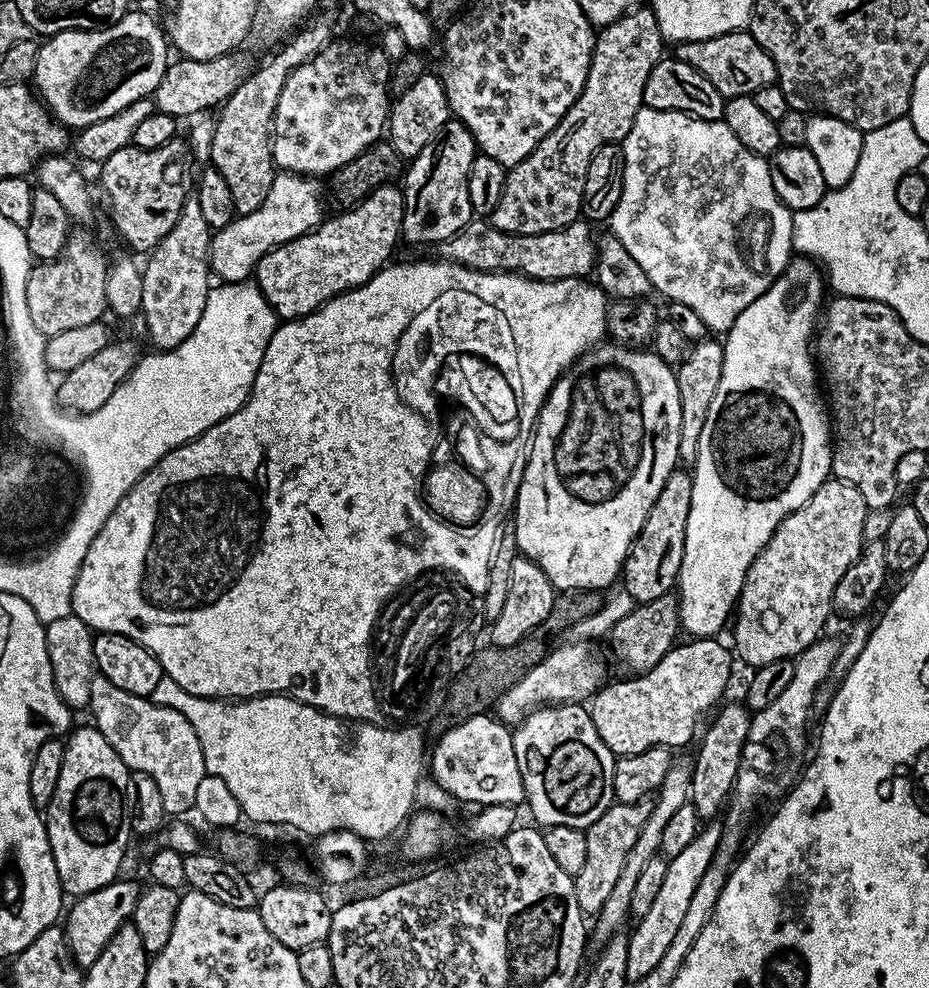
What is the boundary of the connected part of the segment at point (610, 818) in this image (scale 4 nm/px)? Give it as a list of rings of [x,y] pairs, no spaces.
[[[645,798],[633,804],[614,802],[586,830],[586,862],[582,870],[574,877],[576,881],[576,897],[578,906],[585,917],[595,917],[602,910],[606,898],[610,898],[610,890],[618,883],[618,874],[622,874],[622,866],[626,863],[626,854],[630,854],[634,842],[638,842],[638,834],[642,826],[646,826],[646,818],[650,818],[652,800]]]

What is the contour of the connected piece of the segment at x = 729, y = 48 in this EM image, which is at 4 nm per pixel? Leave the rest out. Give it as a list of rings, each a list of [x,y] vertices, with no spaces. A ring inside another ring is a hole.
[[[747,30],[727,32],[705,40],[686,40],[677,43],[675,48],[675,59],[694,66],[694,70],[698,70],[698,74],[710,78],[710,82],[714,82],[714,87],[726,98],[752,96],[758,90],[762,90],[762,86],[777,83],[776,67],[770,54],[766,54],[766,50],[762,50],[762,46],[758,46],[752,33]]]

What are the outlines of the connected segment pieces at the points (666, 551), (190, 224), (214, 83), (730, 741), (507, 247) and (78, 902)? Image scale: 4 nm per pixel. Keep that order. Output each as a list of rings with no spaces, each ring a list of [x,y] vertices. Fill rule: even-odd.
[[[678,466],[670,478],[666,478],[662,494],[654,498],[654,506],[650,506],[650,514],[646,514],[646,522],[642,522],[642,530],[634,538],[624,559],[622,588],[637,605],[668,596],[671,588],[673,591],[677,587],[686,546],[686,518],[690,518],[691,497],[692,472],[683,472],[683,467]]]
[[[189,198],[174,222],[174,230],[147,253],[142,271],[142,306],[144,324],[148,327],[151,347],[156,350],[177,348],[198,326],[202,310],[206,310],[206,298],[210,287],[210,249],[213,229],[209,228],[202,209],[194,198]]]
[[[229,54],[209,60],[173,59],[162,74],[162,82],[158,82],[154,93],[156,111],[183,118],[183,116],[196,116],[207,108],[215,109],[223,105],[224,101],[232,98],[236,87],[254,68],[254,64],[251,64],[246,57],[236,55],[240,54]]]
[[[740,703],[741,705],[726,704],[715,713],[717,716],[705,732],[704,737],[702,737],[703,734],[699,737],[701,740],[700,749],[696,752],[696,764],[691,765],[692,794],[690,802],[700,815],[701,821],[704,822],[719,817],[726,801],[731,797],[732,789],[736,786],[736,775],[742,758],[742,746],[748,740],[748,731],[752,721],[749,709],[743,703]]]
[[[474,218],[454,238],[444,240],[438,245],[438,252],[443,259],[453,264],[461,264],[479,272],[511,272],[517,276],[528,276],[531,280],[565,280],[566,278],[588,278],[593,275],[596,267],[597,241],[592,240],[589,221],[581,218],[562,226],[558,230],[550,230],[546,234],[506,234],[498,230],[484,218]]]
[[[117,878],[111,884],[102,886],[102,890],[94,890],[85,896],[75,897],[71,901],[72,909],[70,904],[63,917],[64,937],[70,946],[70,954],[76,959],[76,964],[81,970],[94,966],[94,962],[98,962],[98,954],[106,950],[106,942],[110,942],[114,934],[118,934],[123,924],[131,921],[132,911],[138,902],[142,888],[134,881],[124,879]]]

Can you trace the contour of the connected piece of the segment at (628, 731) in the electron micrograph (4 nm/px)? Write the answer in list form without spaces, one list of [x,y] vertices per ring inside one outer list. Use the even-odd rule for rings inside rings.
[[[692,638],[687,641],[689,644],[677,643],[649,672],[633,675],[630,678],[633,680],[605,683],[591,697],[594,726],[613,756],[642,754],[642,750],[651,748],[679,750],[683,744],[691,742],[692,735],[694,740],[696,723],[704,712],[711,713],[721,703],[720,695],[727,690],[728,679],[732,676],[733,653],[727,643],[718,641],[716,638]]]

